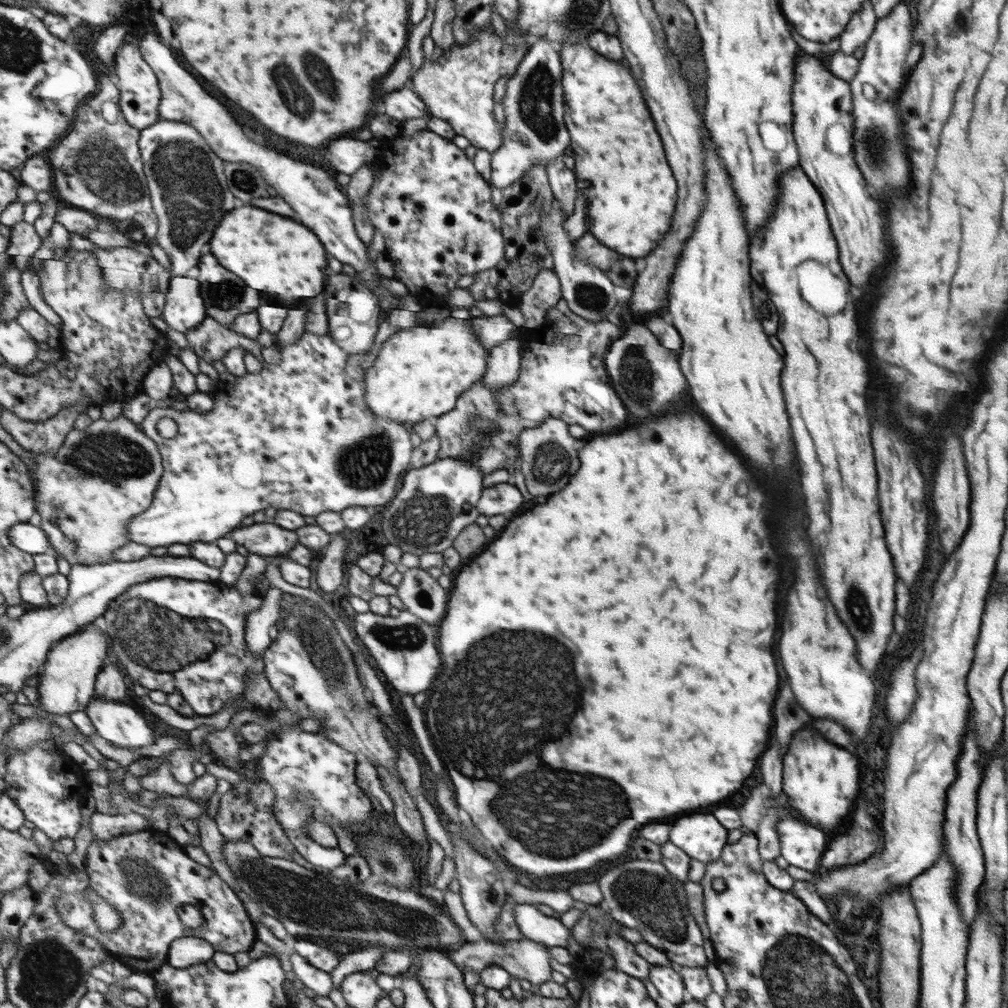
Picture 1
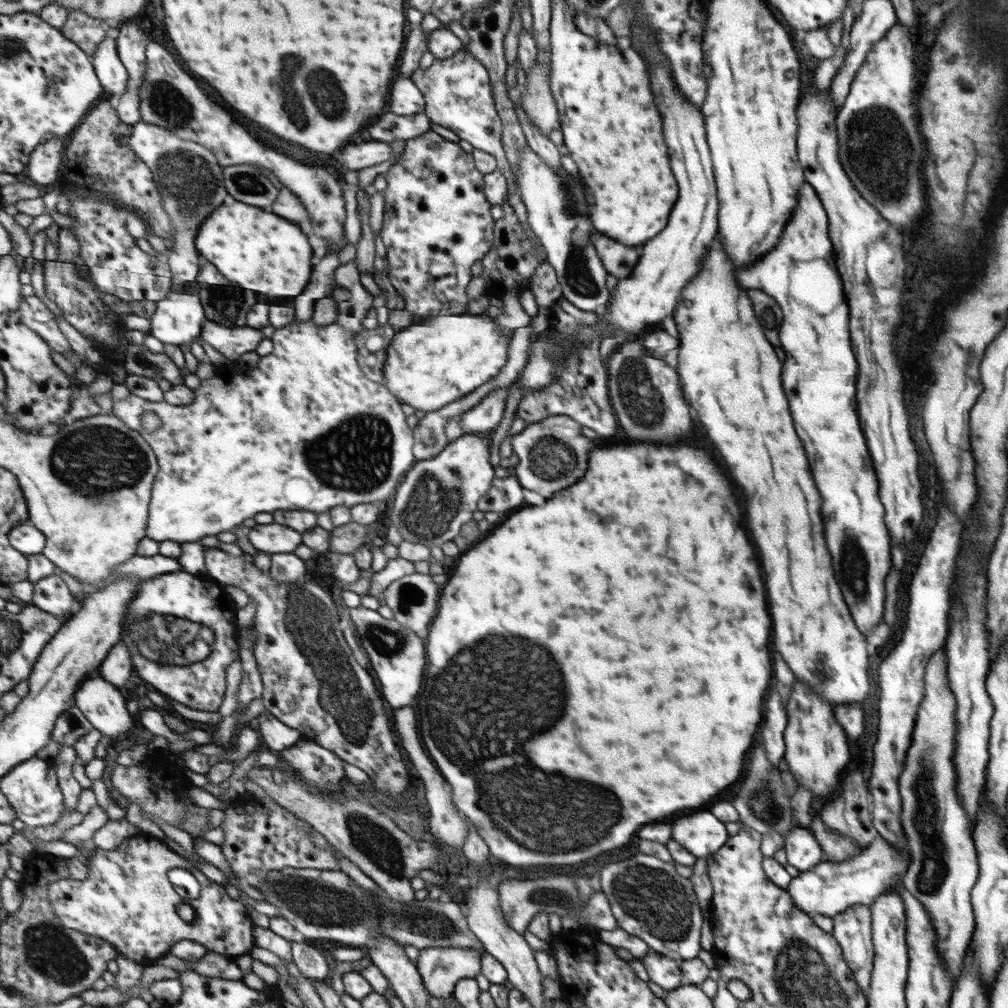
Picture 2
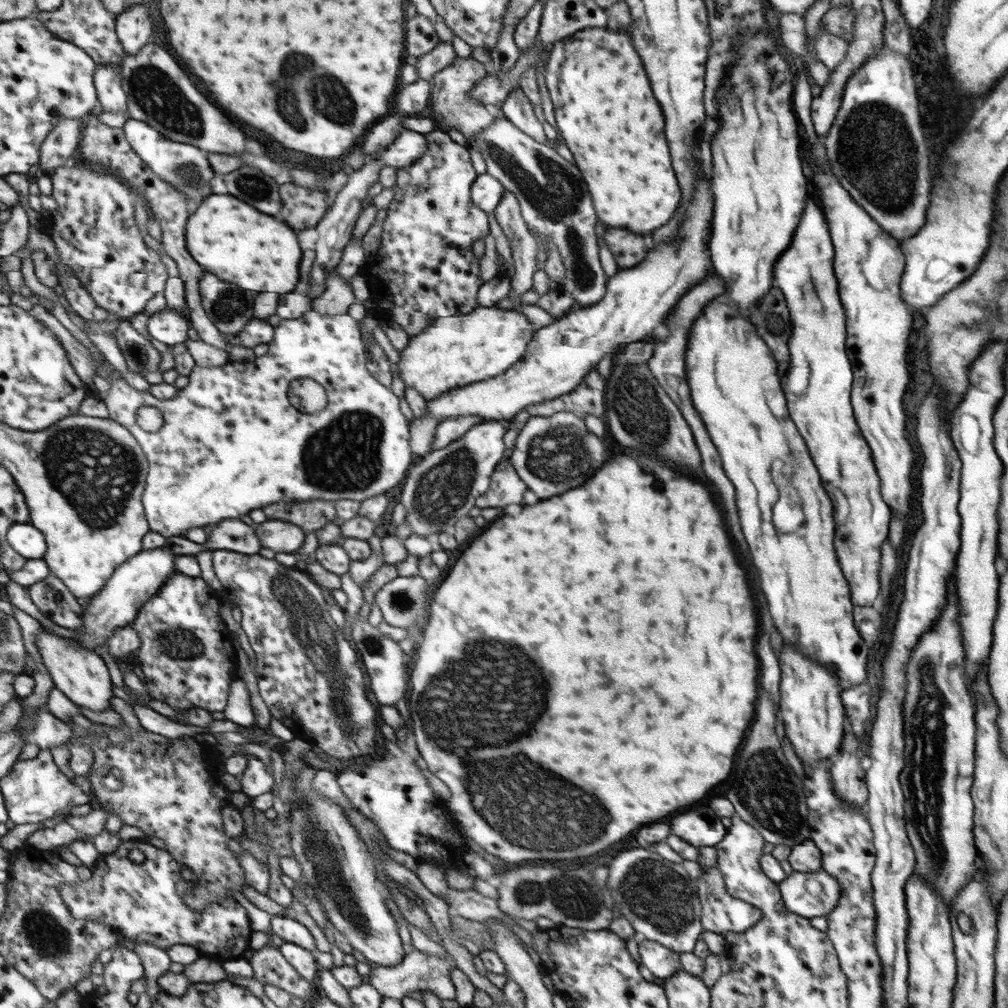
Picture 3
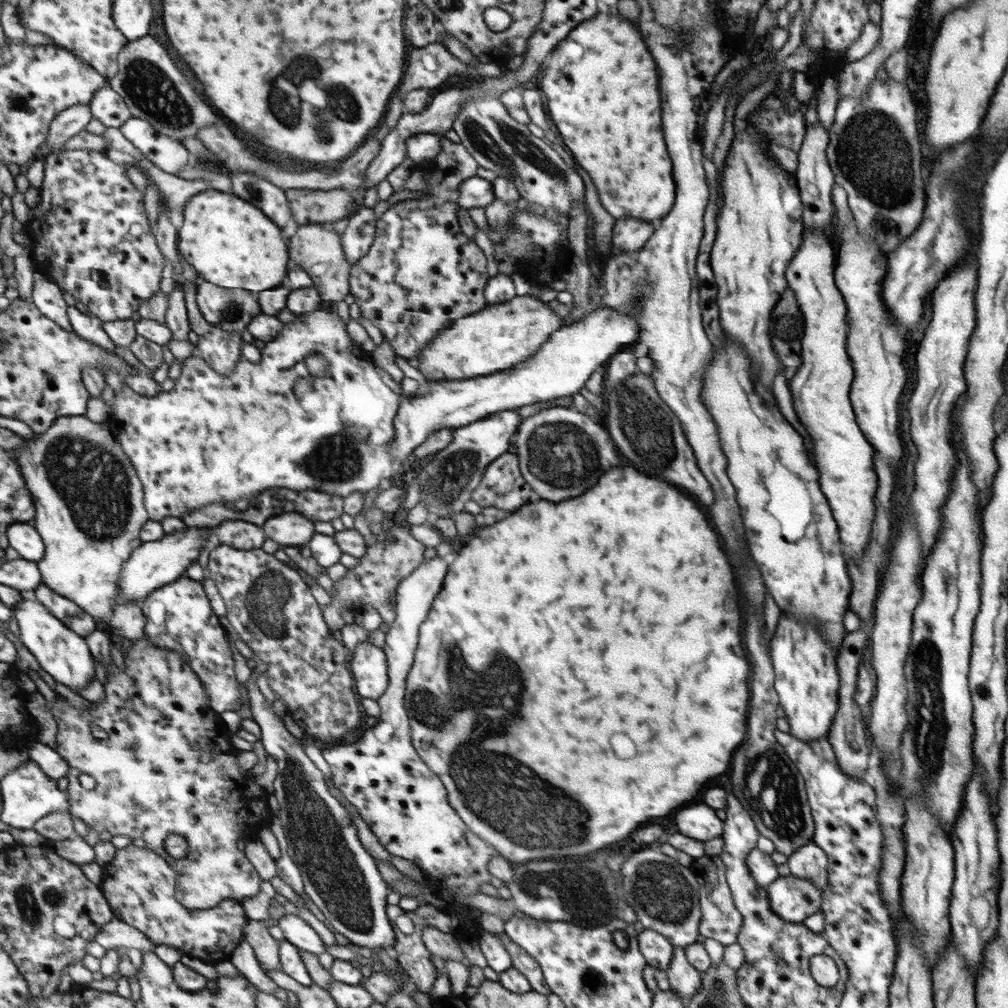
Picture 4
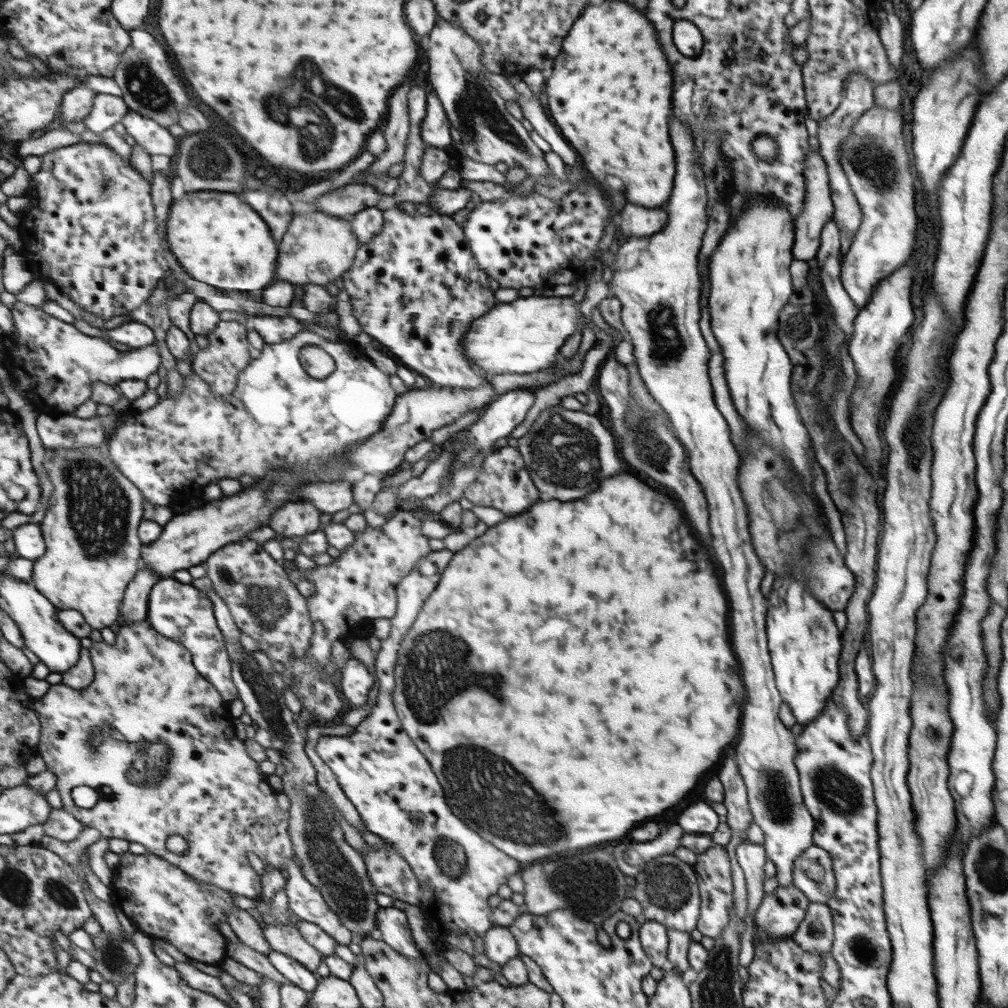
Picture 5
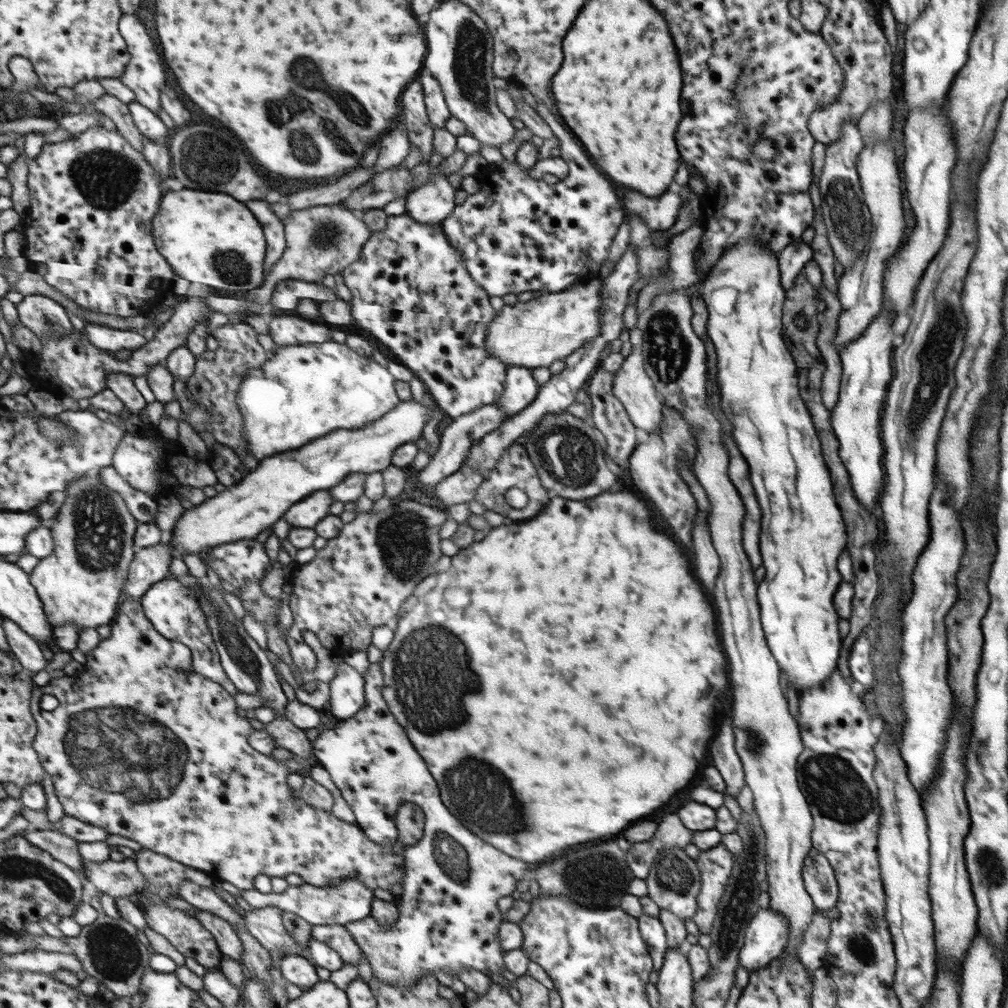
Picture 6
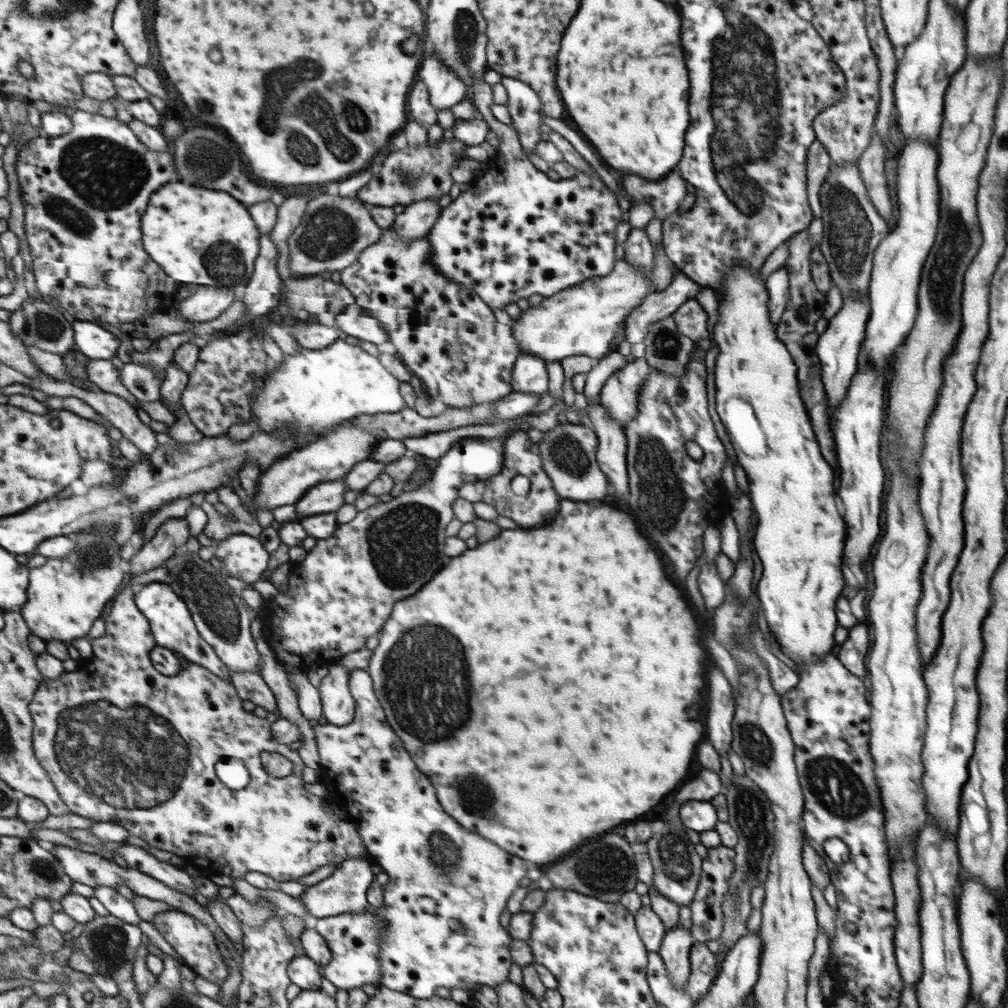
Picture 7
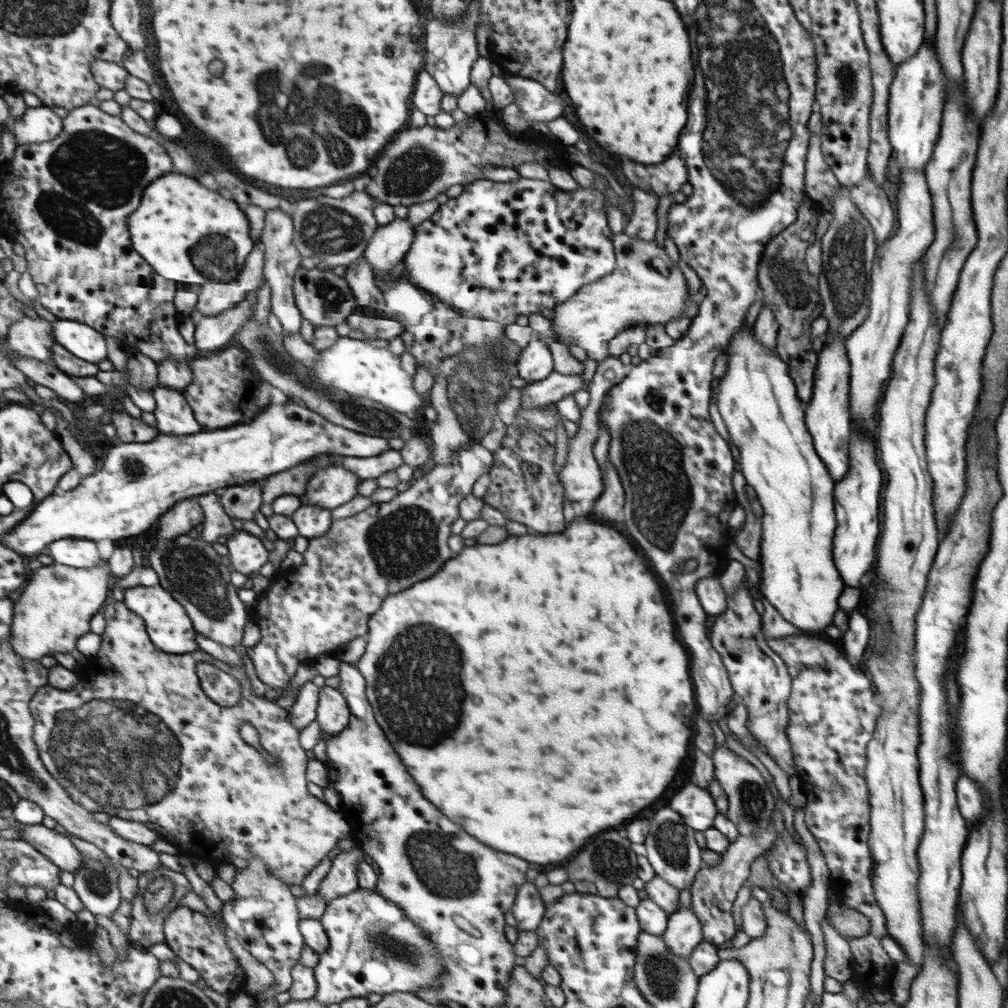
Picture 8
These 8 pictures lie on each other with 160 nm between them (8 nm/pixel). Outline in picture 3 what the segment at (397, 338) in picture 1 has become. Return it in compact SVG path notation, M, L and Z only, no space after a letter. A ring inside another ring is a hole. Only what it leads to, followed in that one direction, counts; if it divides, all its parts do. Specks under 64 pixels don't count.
M479 307L464 315L439 317L399 352L398 373L405 388L416 388L433 400L444 392L501 375L522 358L535 330L520 309L512 307Z

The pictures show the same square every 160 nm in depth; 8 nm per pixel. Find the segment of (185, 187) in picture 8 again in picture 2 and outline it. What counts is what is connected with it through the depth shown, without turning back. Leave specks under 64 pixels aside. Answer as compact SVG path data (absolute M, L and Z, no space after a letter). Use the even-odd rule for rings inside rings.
M243 202L219 206L203 224L197 248L229 280L277 298L303 294L313 272L313 248L307 234L297 224Z

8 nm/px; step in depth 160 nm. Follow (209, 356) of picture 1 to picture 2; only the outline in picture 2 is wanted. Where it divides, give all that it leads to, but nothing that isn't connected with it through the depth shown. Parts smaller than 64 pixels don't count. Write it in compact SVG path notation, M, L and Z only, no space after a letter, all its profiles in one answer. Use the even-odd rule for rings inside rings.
M214 320L205 321L199 337L233 362L238 362L242 354L257 350L259 342L266 338L261 329L244 322L241 326L226 327Z

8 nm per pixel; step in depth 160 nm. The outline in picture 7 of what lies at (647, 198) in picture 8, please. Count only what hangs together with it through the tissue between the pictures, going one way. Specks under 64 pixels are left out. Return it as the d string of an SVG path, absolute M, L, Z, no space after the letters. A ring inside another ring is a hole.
M645 228L631 229L623 242L623 258L639 272L650 272L653 268L653 248L647 239Z

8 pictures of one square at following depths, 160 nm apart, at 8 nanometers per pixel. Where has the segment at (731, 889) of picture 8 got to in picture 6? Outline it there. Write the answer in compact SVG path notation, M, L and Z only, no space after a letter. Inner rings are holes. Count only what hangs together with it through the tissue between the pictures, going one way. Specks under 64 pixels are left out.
M720 842L713 848L699 851L694 861L699 871L700 887L692 921L700 934L709 935L719 899L732 871L734 854Z

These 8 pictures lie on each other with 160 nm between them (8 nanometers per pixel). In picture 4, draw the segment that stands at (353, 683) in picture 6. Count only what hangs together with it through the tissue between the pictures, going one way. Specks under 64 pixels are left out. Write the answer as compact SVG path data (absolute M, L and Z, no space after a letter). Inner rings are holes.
M361 642L350 658L350 671L355 678L357 694L361 698L379 701L390 685L389 664L383 648Z

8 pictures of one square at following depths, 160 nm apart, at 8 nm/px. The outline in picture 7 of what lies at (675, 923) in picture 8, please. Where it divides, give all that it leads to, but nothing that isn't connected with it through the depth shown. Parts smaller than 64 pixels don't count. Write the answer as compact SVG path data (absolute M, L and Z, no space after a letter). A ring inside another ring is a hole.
M678 925L667 929L663 935L658 955L665 963L671 981L678 986L686 986L689 982L689 963L691 936L687 930L679 928Z

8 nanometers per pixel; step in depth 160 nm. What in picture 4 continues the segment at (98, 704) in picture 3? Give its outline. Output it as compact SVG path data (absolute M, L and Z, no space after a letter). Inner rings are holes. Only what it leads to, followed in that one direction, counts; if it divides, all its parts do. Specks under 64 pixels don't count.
M24 592L22 595L24 600L13 608L20 624L22 643L55 682L61 683L75 693L83 690L95 680L95 660L87 646L87 640L59 620L59 617L55 616L37 597L32 596L31 592Z

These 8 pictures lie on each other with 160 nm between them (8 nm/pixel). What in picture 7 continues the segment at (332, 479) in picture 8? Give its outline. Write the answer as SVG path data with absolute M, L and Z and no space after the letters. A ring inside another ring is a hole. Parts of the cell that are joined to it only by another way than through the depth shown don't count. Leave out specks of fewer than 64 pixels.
M331 480L311 488L296 505L299 520L318 514L335 513L345 504L346 481Z

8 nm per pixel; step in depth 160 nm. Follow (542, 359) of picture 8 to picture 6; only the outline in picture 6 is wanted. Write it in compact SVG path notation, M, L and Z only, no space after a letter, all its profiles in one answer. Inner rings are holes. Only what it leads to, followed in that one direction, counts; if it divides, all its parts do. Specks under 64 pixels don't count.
M509 366L506 367L505 388L494 403L507 419L531 404L538 390L539 386L531 377L531 369Z

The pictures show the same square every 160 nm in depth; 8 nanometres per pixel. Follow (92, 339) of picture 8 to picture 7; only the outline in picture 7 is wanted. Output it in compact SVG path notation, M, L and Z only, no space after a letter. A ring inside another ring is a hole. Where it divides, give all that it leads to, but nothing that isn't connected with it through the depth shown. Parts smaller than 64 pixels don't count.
M75 319L73 328L76 332L76 346L90 359L111 360L118 354L121 338L105 330L99 323Z

